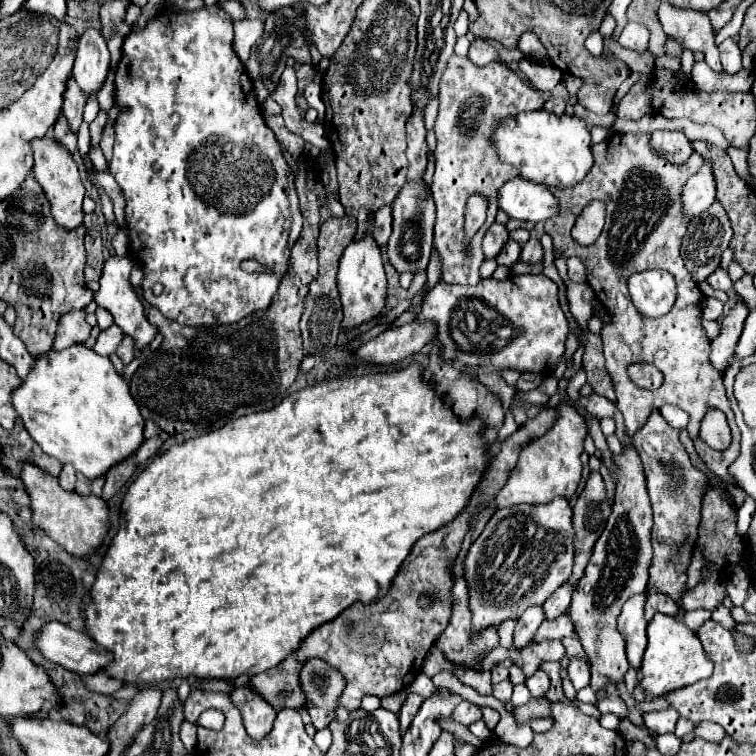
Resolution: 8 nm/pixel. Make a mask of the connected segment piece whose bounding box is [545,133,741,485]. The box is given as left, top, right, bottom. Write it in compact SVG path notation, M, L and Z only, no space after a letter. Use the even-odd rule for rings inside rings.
M615 133L607 141L593 145L591 153L595 163L587 177L575 187L551 189L559 201L559 213L545 221L545 233L553 237L553 247L559 249L565 257L577 255L585 263L587 281L611 317L611 321L603 327L601 337L607 371L617 393L617 409L625 419L625 435L633 437L647 423L647 417L655 409L671 403L689 413L689 435L695 443L695 451L705 461L705 465L725 483L737 485L733 481L733 475L729 473L729 467L739 457L741 435L725 397L723 375L715 373L715 369L711 369L711 363L707 363L709 339L699 325L703 293L687 273L679 253L681 239L687 227L683 217L679 217L679 193L685 181L695 171L689 171L689 163L671 165L663 161L663 157L659 157L649 147L649 139L651 137L643 133ZM593 199L599 199L607 205L607 221L595 245L583 247L571 237L571 229L583 207ZM647 269L665 269L677 281L677 301L669 317L661 317L657 319L657 323L637 315L627 293L627 279L633 273ZM637 361L653 363L655 367L659 367L659 371L663 373L663 385L657 391L641 389L629 379L627 369ZM709 407L727 413L733 441L725 451L715 451L699 439L699 423Z

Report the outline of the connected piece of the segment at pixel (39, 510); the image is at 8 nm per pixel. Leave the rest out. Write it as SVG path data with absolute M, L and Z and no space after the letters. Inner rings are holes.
M25 463L19 479L25 485L25 491L29 493L31 499L31 513L33 513L33 523L43 529L55 543L59 543L67 553L85 557L91 549L99 547L103 537L107 535L109 529L109 517L107 517L107 505L101 497L95 495L79 495L75 491L65 491L59 487L59 481L41 471L33 463Z

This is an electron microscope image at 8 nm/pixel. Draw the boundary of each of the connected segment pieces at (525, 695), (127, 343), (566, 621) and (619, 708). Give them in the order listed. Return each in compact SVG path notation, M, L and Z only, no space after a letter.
M525 683L515 685L515 689L513 689L513 697L511 697L511 703L513 703L515 707L519 707L519 705L525 705L529 699L531 699L531 693L529 693L527 685L525 685Z
M123 337L123 343L121 343L121 347L119 347L119 351L117 351L117 355L123 359L123 363L125 365L129 365L131 361L133 361L133 357L135 357L135 339L133 337Z
M563 613L559 615L557 619L553 621L543 621L543 625L539 627L539 631L535 633L535 641L543 641L543 639L563 639L563 637L573 637L573 639L579 639L577 635L577 629L569 617L569 613Z
M607 685L605 691L607 691L607 697L595 703L597 709L599 709L599 713L615 713L615 715L623 717L623 715L625 715L625 703L623 703L623 699L617 695L617 689L615 689L613 685Z

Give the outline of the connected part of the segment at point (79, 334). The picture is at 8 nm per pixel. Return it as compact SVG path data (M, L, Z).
M73 309L59 319L59 329L55 335L55 349L65 349L73 343L83 343L91 335L91 325L85 321L85 311Z

